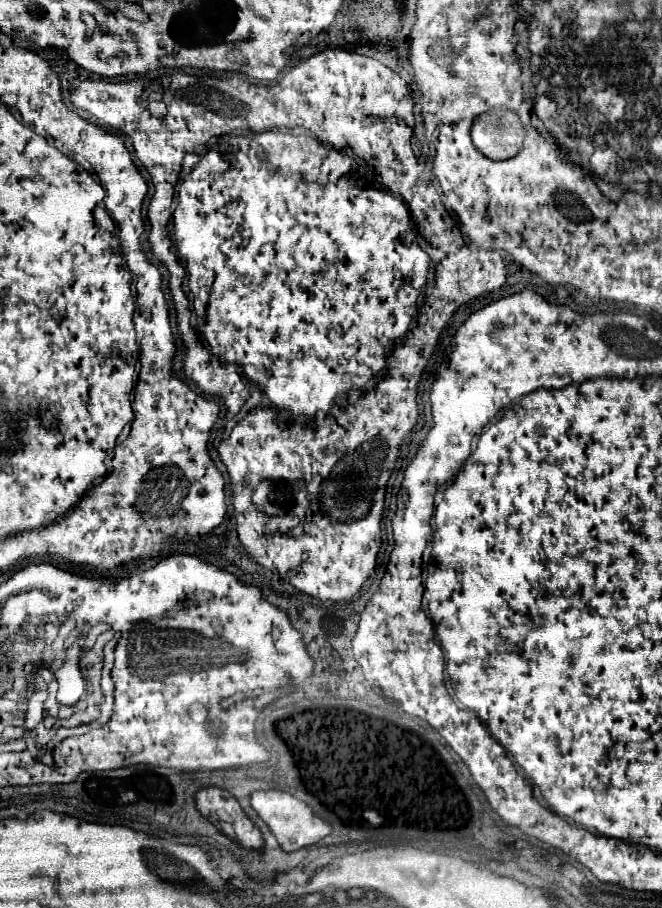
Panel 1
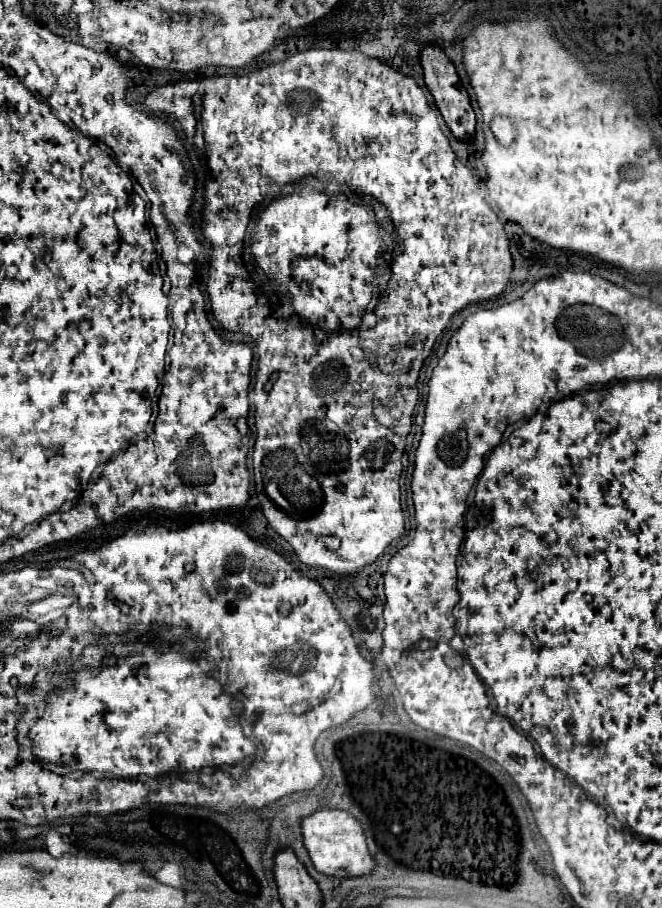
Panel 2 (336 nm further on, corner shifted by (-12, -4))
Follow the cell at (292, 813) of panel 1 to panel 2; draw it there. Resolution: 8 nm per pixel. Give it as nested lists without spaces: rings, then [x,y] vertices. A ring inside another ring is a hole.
[[[322,808],[302,818],[300,828],[302,828],[304,846],[318,872],[328,876],[360,876],[368,874],[374,868],[374,858],[368,852],[362,826],[348,812],[338,808]]]

